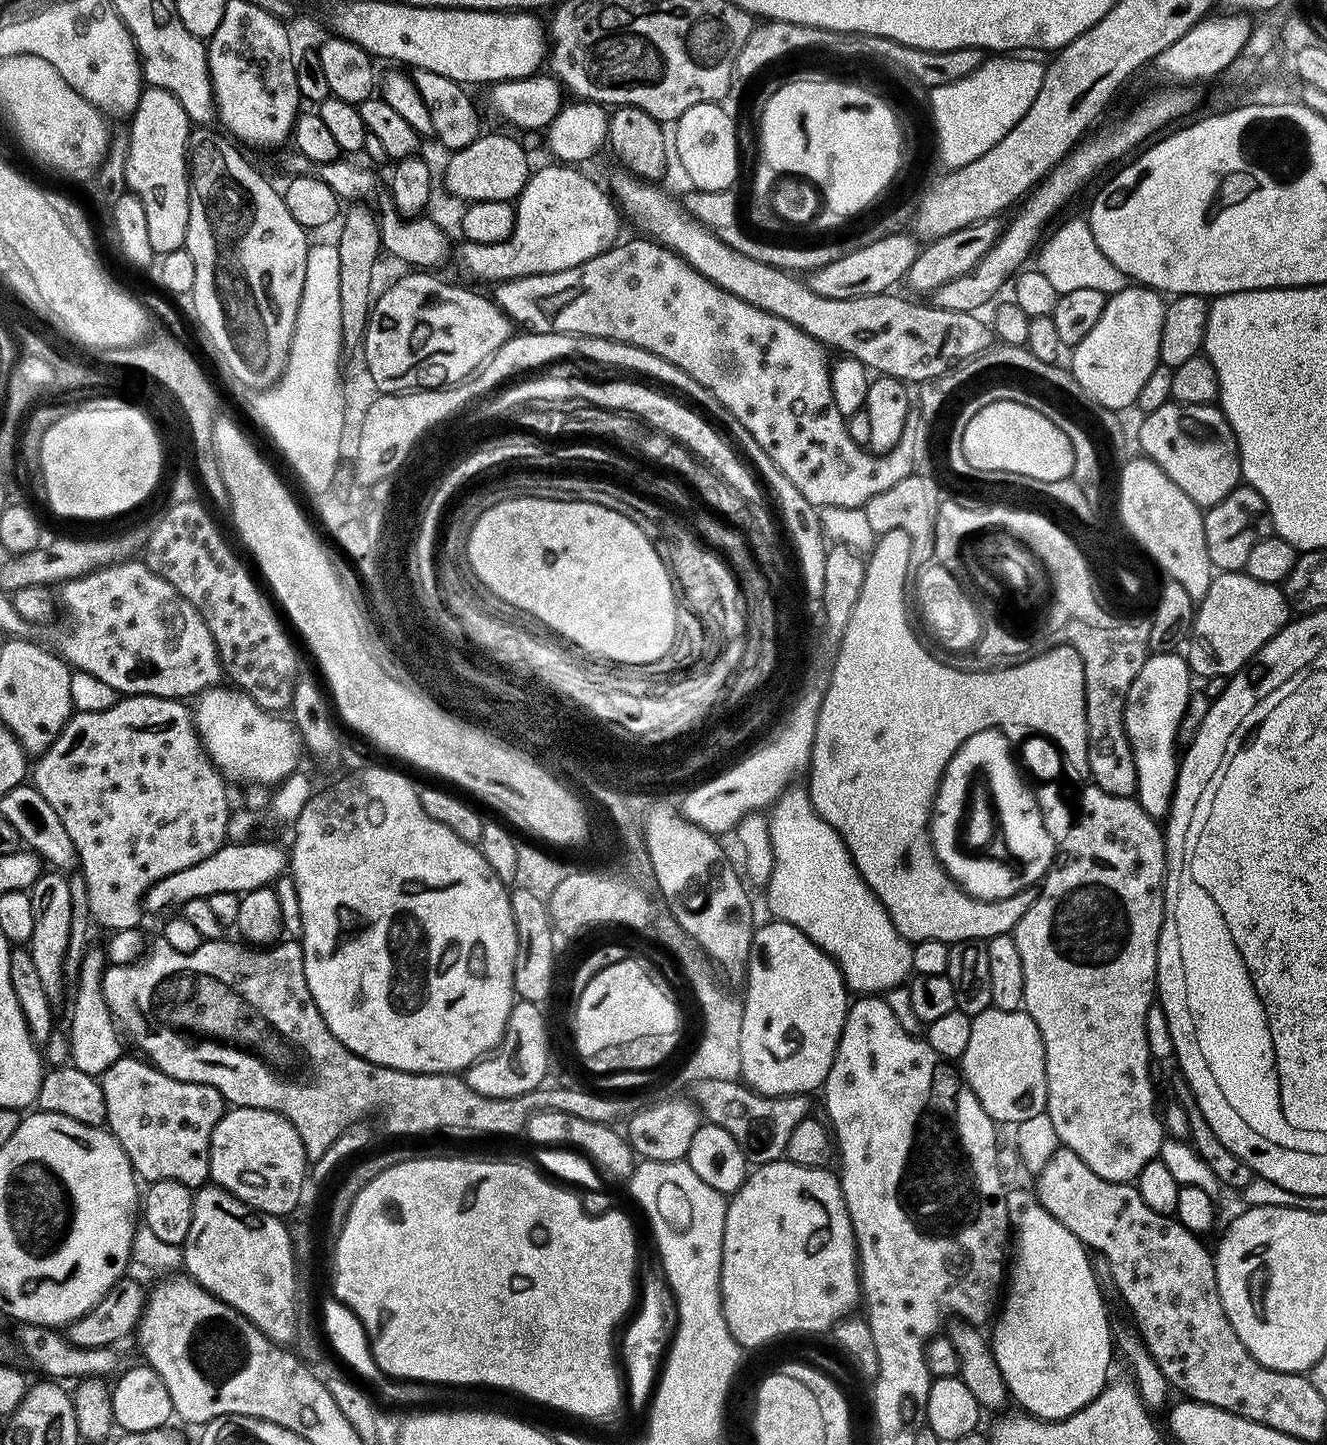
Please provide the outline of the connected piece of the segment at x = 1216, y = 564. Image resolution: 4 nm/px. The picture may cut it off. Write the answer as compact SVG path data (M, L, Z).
M1237 486L1233 492L1226 494L1222 502L1203 513L1206 536L1206 549L1213 569L1220 572L1239 572L1250 558L1250 550L1258 546L1267 536L1273 535L1272 519L1266 502L1258 490L1247 486Z

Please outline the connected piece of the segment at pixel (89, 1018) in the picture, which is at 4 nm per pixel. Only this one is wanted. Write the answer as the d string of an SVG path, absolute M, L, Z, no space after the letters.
M100 947L88 948L80 958L78 982L70 1010L68 1024L69 1061L78 1070L90 1076L99 1077L114 1062L123 1059L122 1044L116 1039L117 1029L108 1015L105 998L101 990L101 978L106 967L106 954Z

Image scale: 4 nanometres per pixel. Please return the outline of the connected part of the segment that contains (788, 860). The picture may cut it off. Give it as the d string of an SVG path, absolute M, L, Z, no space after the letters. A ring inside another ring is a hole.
M790 786L776 800L770 809L768 819L769 842L773 850L773 872L771 878L766 885L766 901L769 904L769 910L773 917L778 920L785 920L794 926L798 926L798 930L802 930L808 937L817 944L826 955L835 960L836 965L840 968L840 973L844 976L844 982L849 989L856 994L884 994L889 989L897 985L903 985L909 979L912 972L912 944L905 940L896 932L896 927L892 925L892 919L888 916L888 911L880 904L872 891L866 886L866 882L860 876L860 871L854 866L852 855L849 854L848 848L844 845L844 839L827 824L824 819L817 814L812 805L812 800L808 796L808 789L804 786Z

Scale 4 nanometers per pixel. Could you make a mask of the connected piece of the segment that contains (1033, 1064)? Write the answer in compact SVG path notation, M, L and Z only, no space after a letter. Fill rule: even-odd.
M991 1007L982 1010L982 1014L971 1017L970 1040L964 1055L958 1060L958 1068L962 1080L970 1089L975 1103L982 1106L984 1115L993 1122L1001 1120L1004 1124L1015 1126L1026 1118L1034 1118L1046 1111L1047 1106L1047 1074L1046 1058L1042 1034L1035 1025L1034 1018L1026 1011L1011 1012Z

